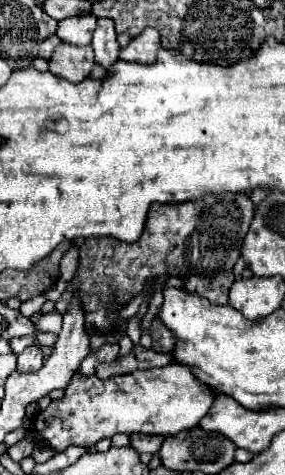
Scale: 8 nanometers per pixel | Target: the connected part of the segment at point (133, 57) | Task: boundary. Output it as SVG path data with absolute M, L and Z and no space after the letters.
M145 29L139 37L135 37L127 47L119 51L119 59L123 61L135 61L135 63L153 63L157 57L161 41L155 29Z

